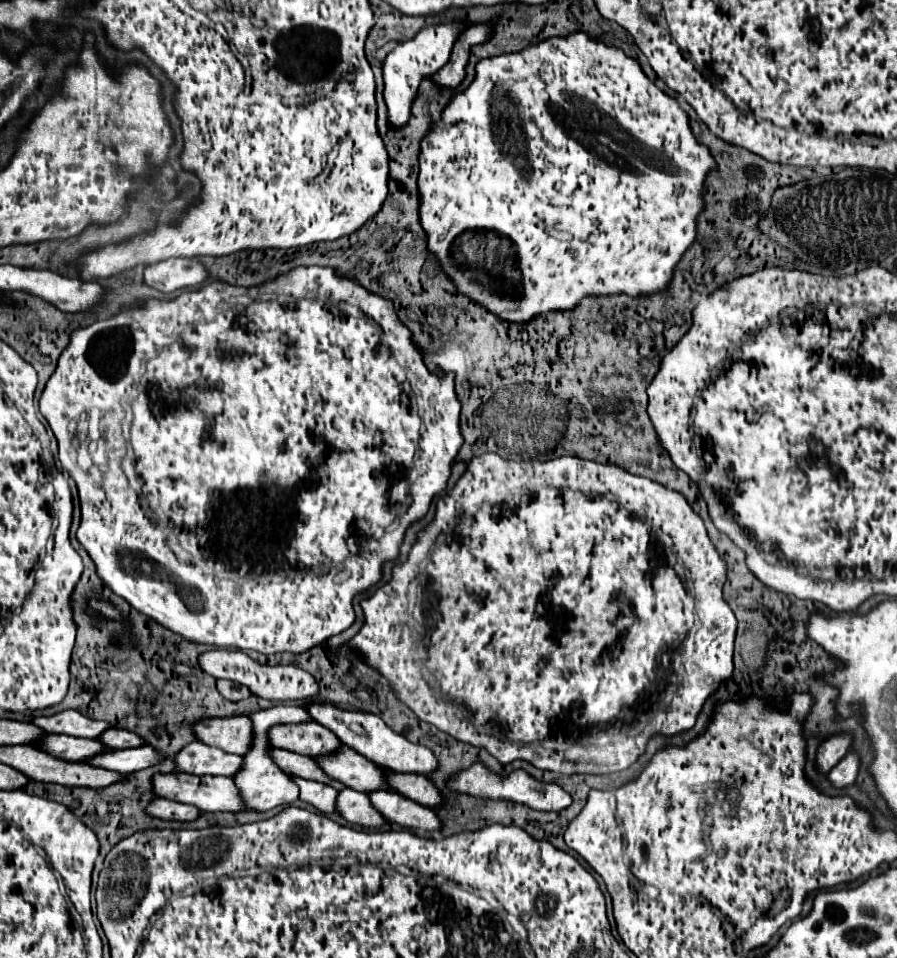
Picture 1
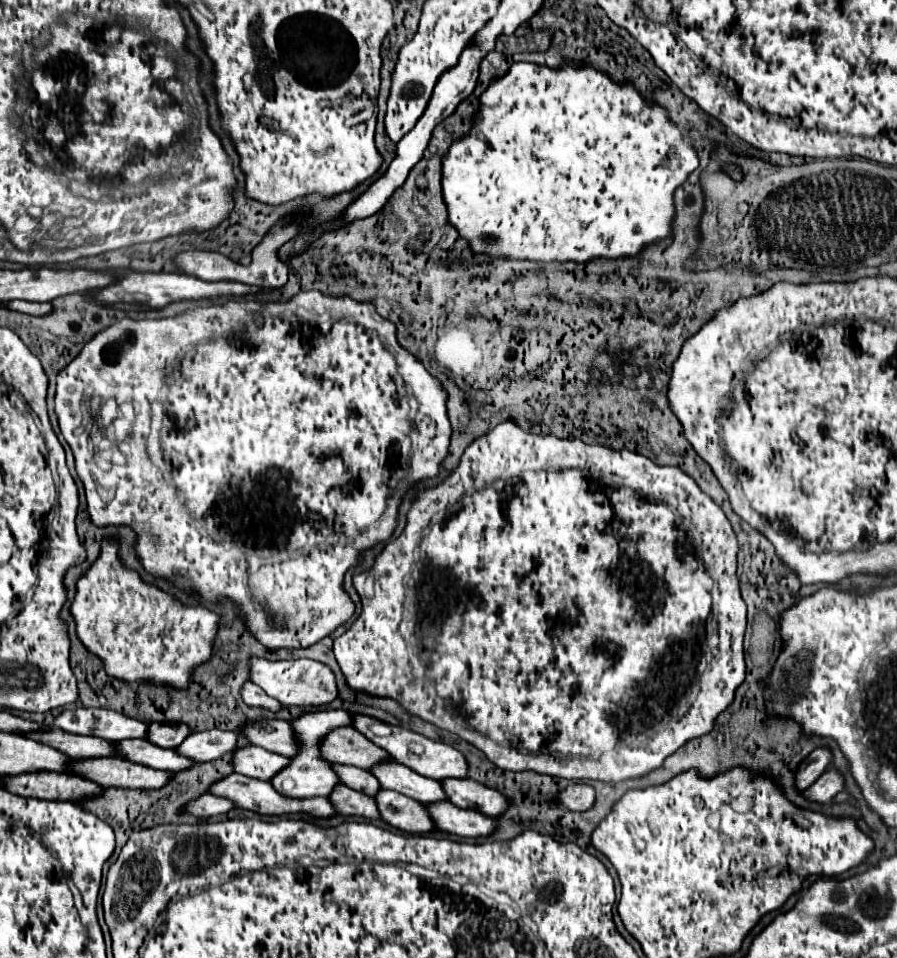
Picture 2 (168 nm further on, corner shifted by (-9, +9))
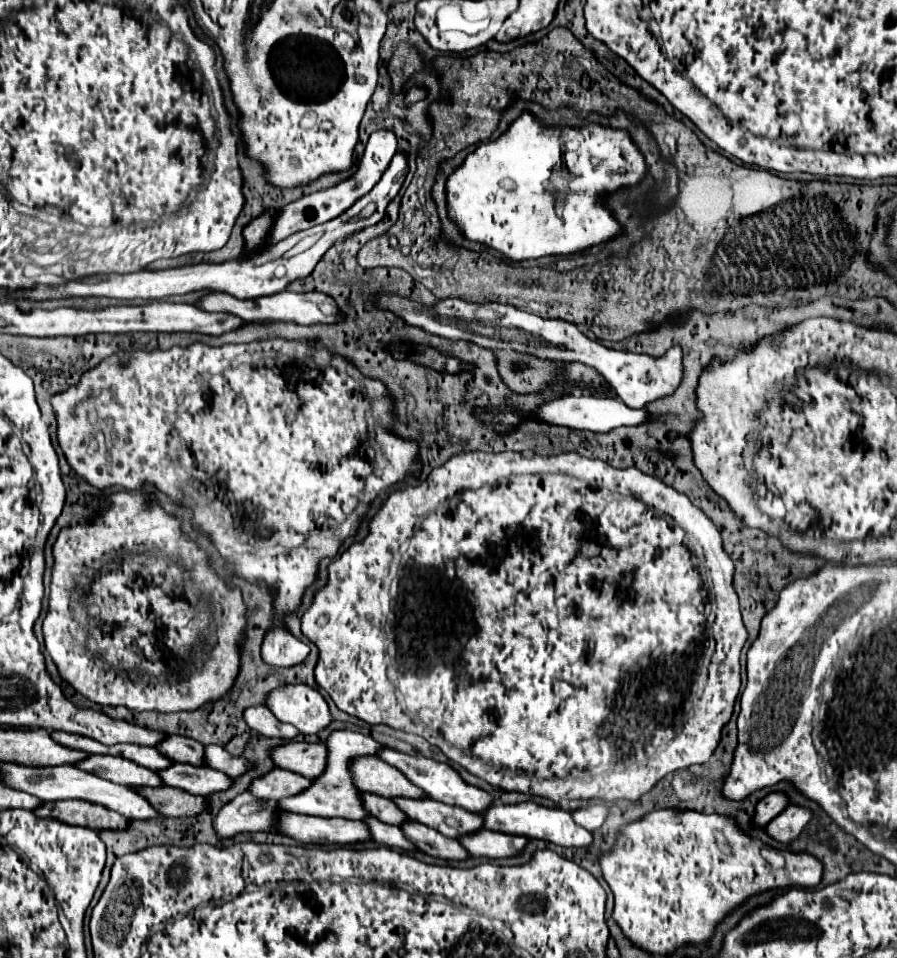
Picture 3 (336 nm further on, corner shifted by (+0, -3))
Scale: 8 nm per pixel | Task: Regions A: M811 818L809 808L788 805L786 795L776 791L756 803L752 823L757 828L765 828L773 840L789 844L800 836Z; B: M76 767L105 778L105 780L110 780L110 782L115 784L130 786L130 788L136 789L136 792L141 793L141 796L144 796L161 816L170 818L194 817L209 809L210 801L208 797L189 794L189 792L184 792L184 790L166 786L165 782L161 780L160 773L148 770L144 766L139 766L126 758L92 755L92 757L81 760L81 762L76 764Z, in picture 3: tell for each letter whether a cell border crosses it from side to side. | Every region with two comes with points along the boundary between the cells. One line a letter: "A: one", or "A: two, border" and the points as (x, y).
A: two, border (788, 805), (776, 816), (764, 827)
B: two, border (165, 785), (158, 787), (142, 786), (136, 789)

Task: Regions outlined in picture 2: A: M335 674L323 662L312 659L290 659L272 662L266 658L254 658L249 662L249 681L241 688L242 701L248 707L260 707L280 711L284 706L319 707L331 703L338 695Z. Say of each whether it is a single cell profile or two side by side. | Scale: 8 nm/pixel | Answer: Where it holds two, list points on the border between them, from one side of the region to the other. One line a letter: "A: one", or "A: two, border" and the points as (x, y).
A: two, border (249, 681), (273, 697), (282, 706)

